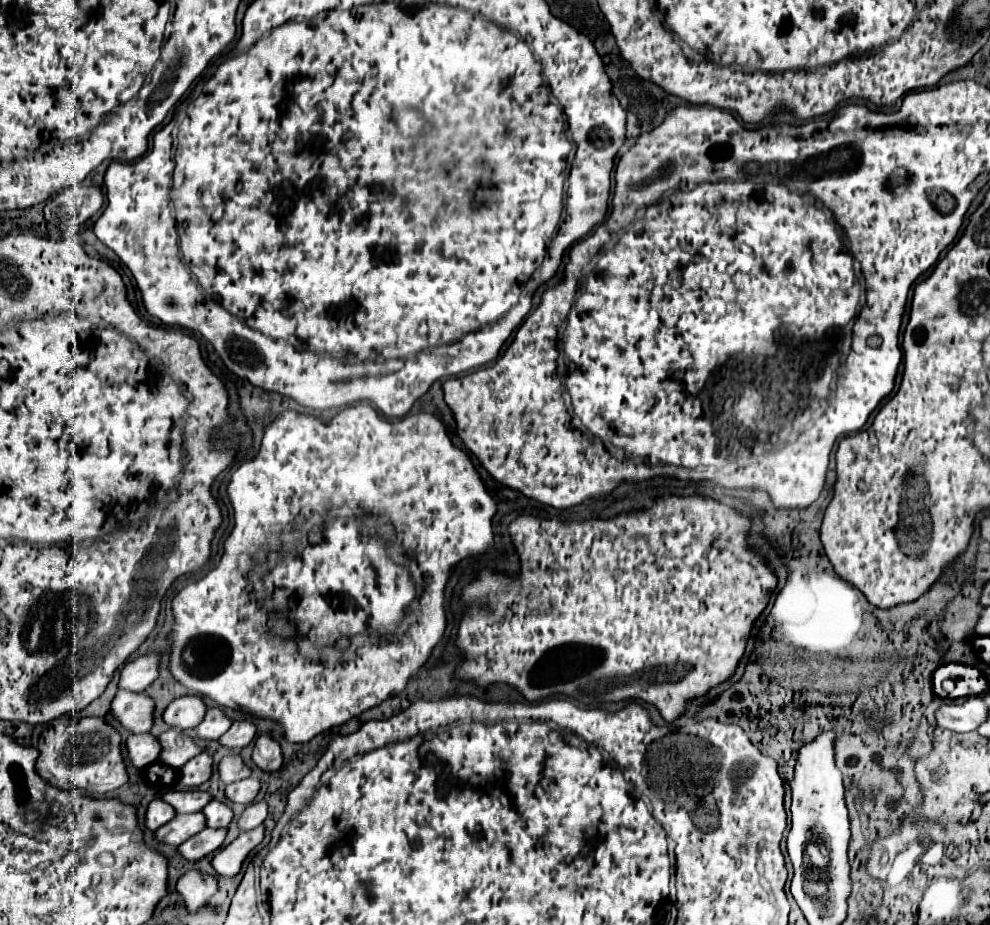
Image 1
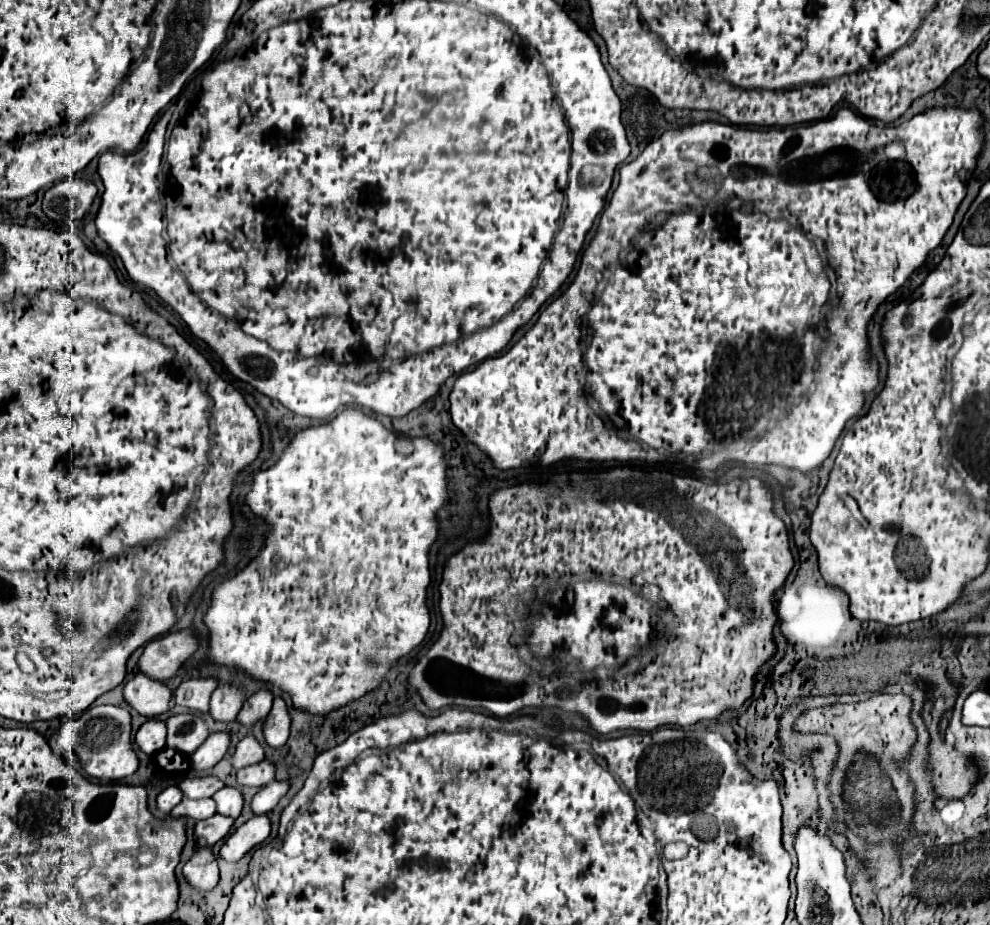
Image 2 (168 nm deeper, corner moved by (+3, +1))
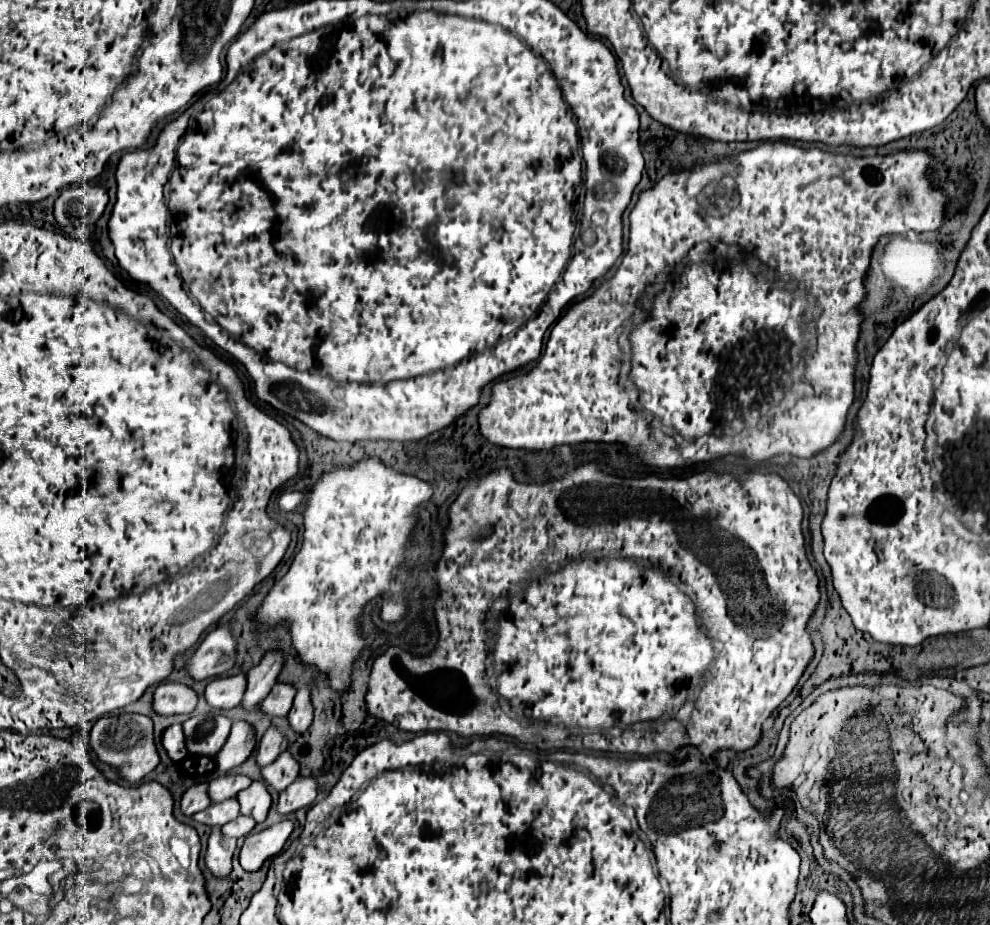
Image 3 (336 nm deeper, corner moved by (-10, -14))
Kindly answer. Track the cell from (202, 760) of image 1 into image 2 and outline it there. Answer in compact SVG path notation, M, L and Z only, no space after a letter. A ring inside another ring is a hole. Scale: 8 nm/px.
M212 733L208 739L190 755L192 767L196 771L208 771L212 769L228 751L230 747L230 733Z

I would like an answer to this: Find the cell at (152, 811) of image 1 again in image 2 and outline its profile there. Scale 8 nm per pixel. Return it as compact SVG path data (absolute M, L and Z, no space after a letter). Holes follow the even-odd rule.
M170 785L168 789L164 789L160 795L158 795L158 807L160 811L164 813L170 813L174 805L178 805L182 801L182 789L178 785Z

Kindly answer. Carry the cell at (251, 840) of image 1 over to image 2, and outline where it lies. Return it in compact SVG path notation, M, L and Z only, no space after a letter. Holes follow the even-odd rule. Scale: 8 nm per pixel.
M256 815L240 825L230 837L224 841L220 849L220 857L226 861L242 859L250 849L260 845L270 835L270 819L268 815Z

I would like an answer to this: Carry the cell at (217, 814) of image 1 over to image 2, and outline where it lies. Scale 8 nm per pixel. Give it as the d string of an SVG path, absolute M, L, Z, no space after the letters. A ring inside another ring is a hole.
M222 787L218 793L214 793L214 801L218 805L218 813L228 817L238 817L244 805L242 793L236 787Z

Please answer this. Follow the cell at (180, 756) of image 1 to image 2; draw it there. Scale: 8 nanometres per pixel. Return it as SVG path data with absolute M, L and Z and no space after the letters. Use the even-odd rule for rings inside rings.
M180 713L170 715L166 719L168 725L168 747L182 751L184 755L192 755L210 735L206 721L196 713Z

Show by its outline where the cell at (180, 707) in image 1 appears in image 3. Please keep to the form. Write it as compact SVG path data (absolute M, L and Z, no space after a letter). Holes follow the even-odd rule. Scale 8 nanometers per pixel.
M243 674L215 678L205 688L205 700L211 708L231 710L231 708L239 706L239 700L243 698L245 686L247 686L247 680Z

